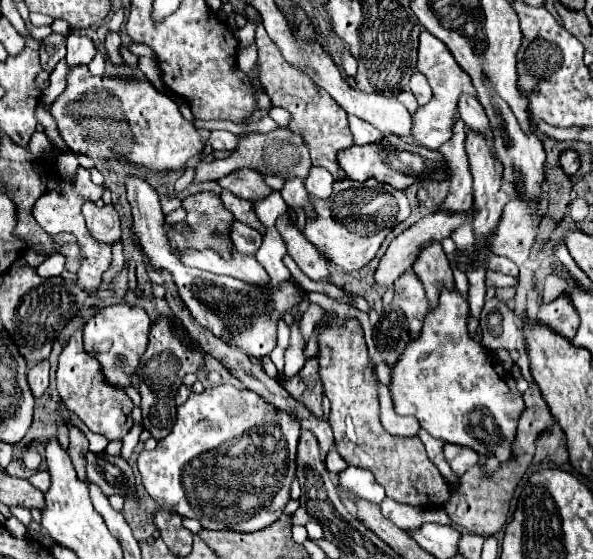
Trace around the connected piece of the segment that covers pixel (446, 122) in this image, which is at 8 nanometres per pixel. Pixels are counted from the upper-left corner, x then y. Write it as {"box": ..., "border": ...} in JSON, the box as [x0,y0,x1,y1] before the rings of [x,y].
{"box":[412,30,474,150],"border":[[[422,30],[420,34],[420,48],[418,48],[418,70],[428,78],[432,86],[432,100],[426,106],[420,106],[412,116],[412,138],[418,146],[438,150],[446,140],[450,140],[450,128],[456,120],[456,106],[458,96],[462,92],[472,92],[474,88],[470,84],[470,78],[462,68],[456,64],[450,50],[440,42],[436,36],[432,36],[428,30]]]}

